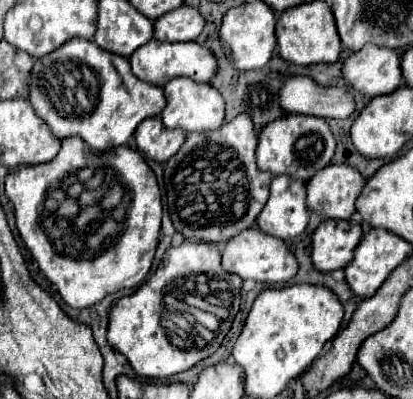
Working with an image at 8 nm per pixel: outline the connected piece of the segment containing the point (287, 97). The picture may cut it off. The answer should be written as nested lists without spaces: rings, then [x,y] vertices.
[[[291,77],[279,91],[281,107],[289,113],[307,113],[317,117],[349,117],[355,111],[355,99],[349,91],[337,87],[319,87],[309,77]]]

